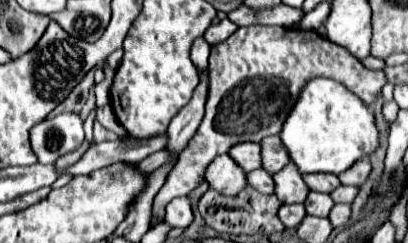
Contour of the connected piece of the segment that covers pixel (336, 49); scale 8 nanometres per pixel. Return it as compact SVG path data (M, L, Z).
M250 25L238 27L226 41L214 45L210 53L210 95L206 101L206 115L158 191L150 225L154 227L164 221L170 199L190 193L204 181L206 167L218 155L228 153L230 147L244 141L260 143L264 137L280 135L304 83L314 77L334 77L366 105L372 105L388 83L384 71L364 67L348 49L334 45L314 30Z

